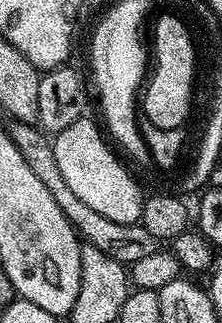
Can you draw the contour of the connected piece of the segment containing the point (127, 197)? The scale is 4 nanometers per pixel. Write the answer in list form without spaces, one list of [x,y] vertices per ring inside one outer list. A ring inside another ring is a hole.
[[[87,115],[78,117],[72,125],[54,134],[57,167],[70,190],[86,206],[115,223],[136,224],[142,218],[145,197],[135,197],[135,189],[131,189],[132,174],[111,154],[110,147],[103,142],[101,129],[99,134],[98,127],[89,118]]]

